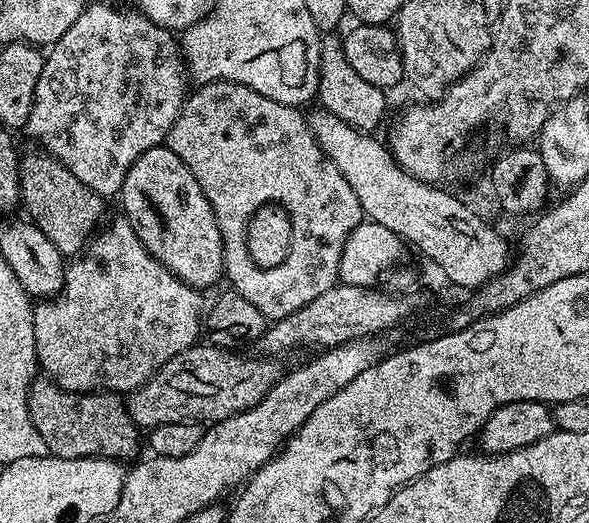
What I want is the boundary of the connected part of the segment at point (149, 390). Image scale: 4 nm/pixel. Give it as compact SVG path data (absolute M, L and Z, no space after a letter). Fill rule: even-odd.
M194 345L183 349L163 369L156 371L144 385L135 391L128 392L127 406L129 416L141 429L152 429L159 425L171 425L172 423L183 423L186 421L200 421L205 425L212 425L221 419L231 417L235 413L243 413L259 401L263 401L265 394L270 391L281 380L283 367L280 367L278 360L273 357L258 357L253 355L241 355L245 353L234 353L224 347L212 345Z

